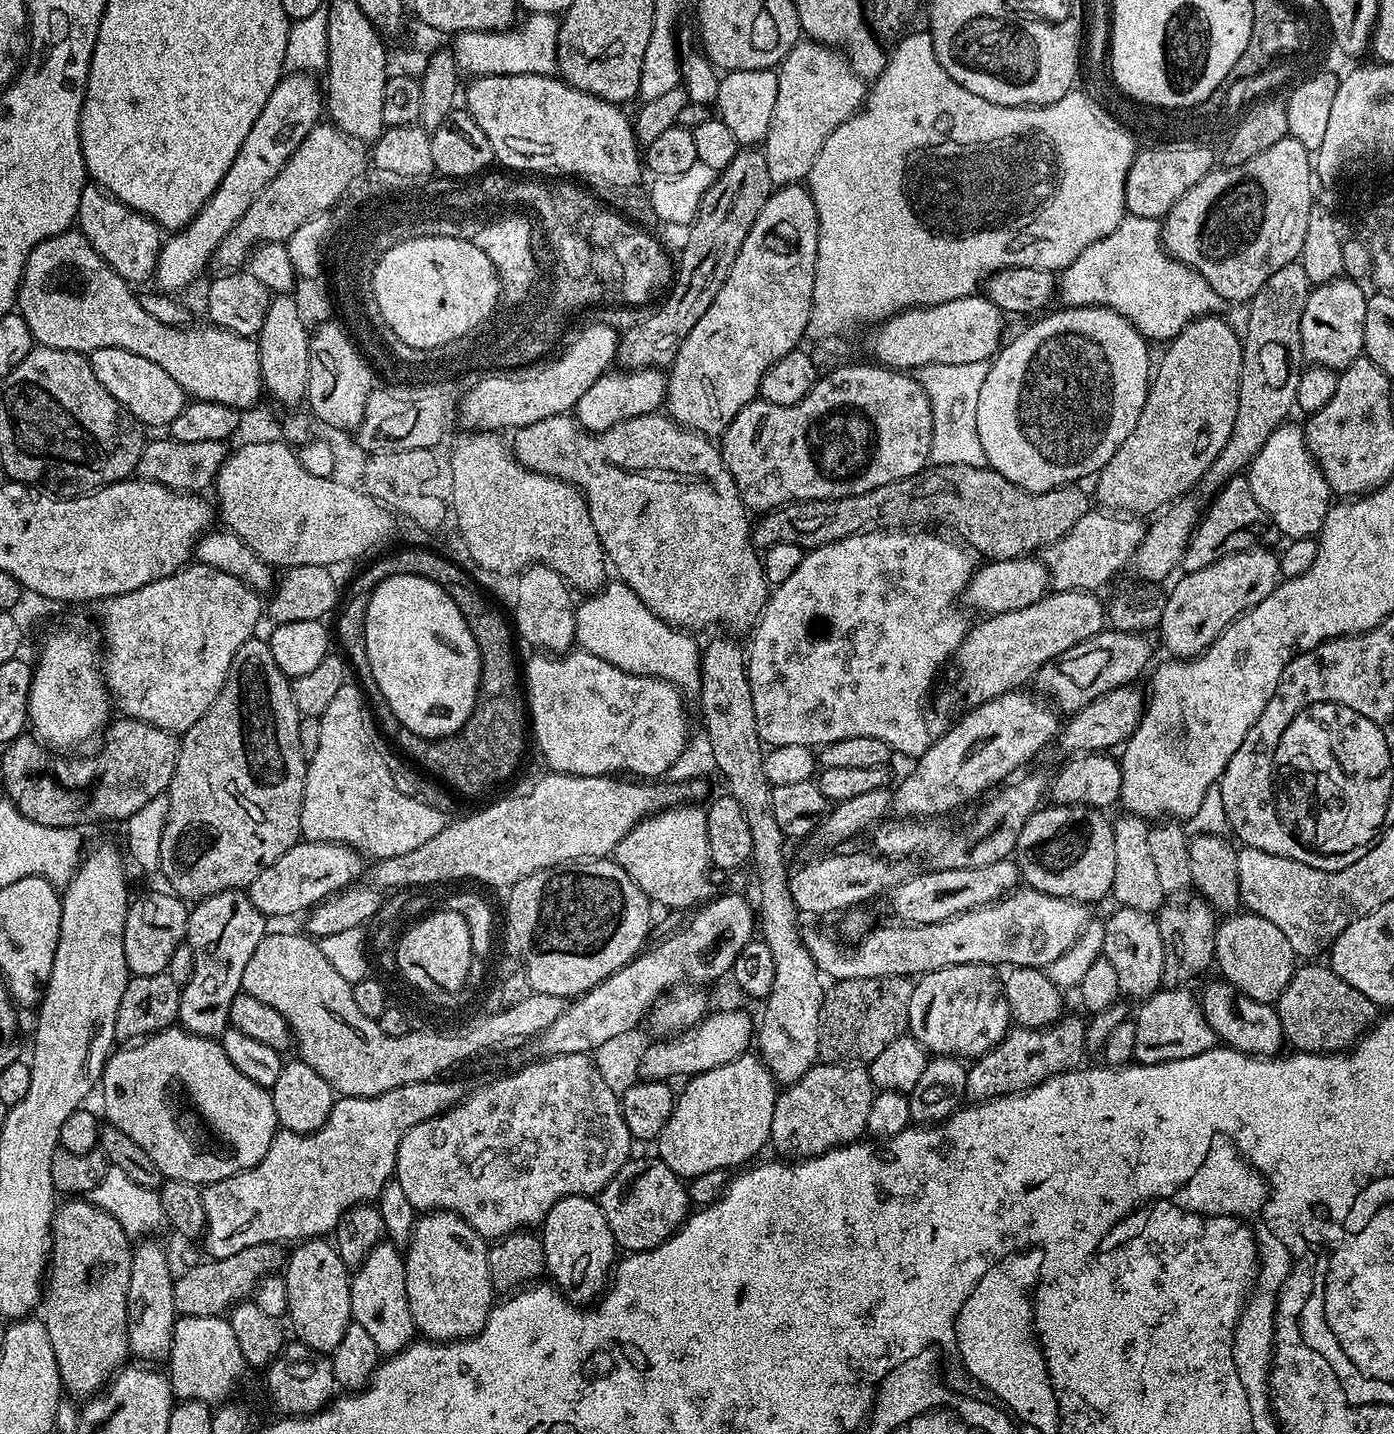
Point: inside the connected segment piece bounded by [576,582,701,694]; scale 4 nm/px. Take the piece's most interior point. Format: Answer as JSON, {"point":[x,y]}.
{"point":[613,624]}

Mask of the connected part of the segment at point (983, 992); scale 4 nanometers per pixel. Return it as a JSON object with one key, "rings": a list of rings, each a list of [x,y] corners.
{"rings":[[[963,964],[946,966],[942,970],[926,972],[912,985],[910,994],[910,1014],[908,1032],[932,1056],[954,1056],[975,1058],[986,1054],[1008,1033],[1013,1023],[1010,1006],[1006,1002],[1004,982],[999,972],[991,964]]]}

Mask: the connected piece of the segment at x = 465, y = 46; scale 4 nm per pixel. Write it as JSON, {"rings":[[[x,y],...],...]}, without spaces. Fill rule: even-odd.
{"rings":[[[531,13],[524,19],[506,29],[457,33],[452,42],[457,69],[470,73],[470,76],[553,75],[557,71],[559,21],[551,13]]]}

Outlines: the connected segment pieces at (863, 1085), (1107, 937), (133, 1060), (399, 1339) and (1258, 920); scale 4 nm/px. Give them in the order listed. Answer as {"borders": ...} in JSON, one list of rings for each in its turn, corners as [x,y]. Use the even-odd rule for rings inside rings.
{"borders":[[[[817,1062],[812,1065],[810,1070],[806,1070],[806,1074],[802,1074],[802,1078],[798,1078],[798,1082],[787,1085],[777,1095],[776,1105],[774,1106],[774,1122],[770,1122],[770,1134],[772,1139],[770,1141],[771,1147],[776,1147],[781,1157],[784,1158],[807,1158],[810,1156],[820,1156],[824,1152],[829,1152],[831,1148],[840,1148],[843,1144],[857,1143],[865,1135],[868,1123],[867,1116],[870,1115],[870,1106],[872,1105],[872,1097],[874,1095],[874,1085],[867,1067],[860,1062]]],[[[1117,907],[1116,912],[1103,921],[1103,959],[1114,966],[1118,974],[1118,986],[1125,997],[1147,998],[1161,987],[1164,979],[1164,955],[1162,954],[1162,934],[1158,934],[1158,922],[1151,912]]],[[[173,1026],[163,1028],[160,1032],[153,1032],[151,1036],[145,1036],[139,1042],[121,1048],[124,1049],[121,1052],[113,1051],[109,1055],[108,1061],[104,1063],[104,1074],[99,1082],[102,1092],[104,1088],[105,1113],[103,1112],[103,1115],[106,1117],[107,1123],[122,1130],[122,1134],[134,1138],[134,1142],[138,1142],[138,1146],[142,1146],[142,1150],[146,1150],[146,1154],[150,1154],[150,1158],[154,1158],[154,1166],[158,1166],[158,1170],[165,1178],[207,1186],[222,1178],[230,1178],[250,1166],[258,1166],[258,1162],[262,1162],[262,1158],[266,1158],[266,1150],[270,1150],[270,1142],[274,1142],[278,1131],[271,1091],[258,1086],[258,1082],[250,1082],[250,1078],[246,1078],[246,1074],[238,1071],[234,1062],[230,1062],[230,1058],[226,1058],[226,1050],[221,1046],[219,1039],[202,1038],[198,1034],[190,1034],[185,1028]]],[[[391,1242],[375,1244],[359,1268],[351,1273],[351,1278],[352,1319],[369,1332],[370,1338],[374,1338],[374,1346],[378,1346],[381,1357],[398,1354],[417,1339],[416,1323],[410,1314],[410,1302],[406,1298],[404,1257],[397,1245]]],[[[1237,910],[1217,923],[1214,964],[1217,969],[1220,967],[1219,975],[1235,987],[1237,993],[1272,1004],[1295,974],[1298,957],[1290,942],[1286,942],[1286,934],[1282,934],[1274,922],[1266,922],[1266,918],[1247,910]]]]}

